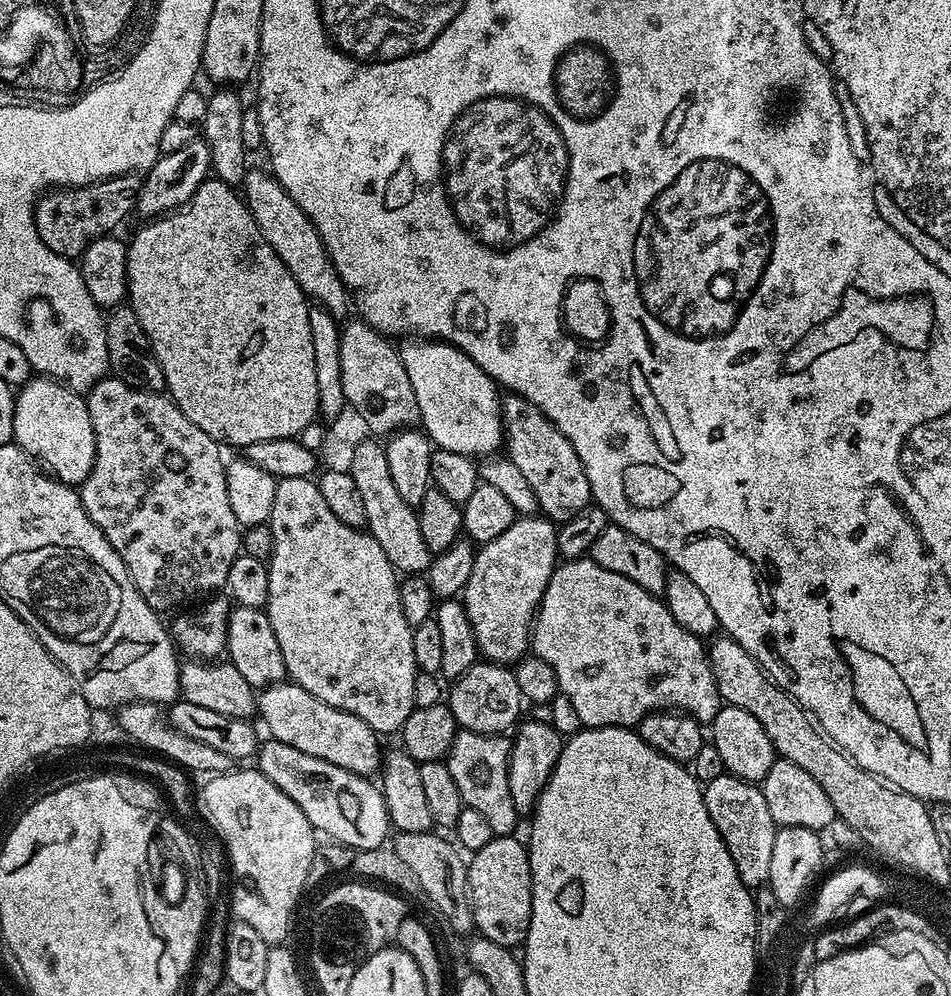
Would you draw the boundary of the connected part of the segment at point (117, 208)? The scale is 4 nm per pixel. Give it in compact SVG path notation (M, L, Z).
M129 174L127 176L118 176L107 180L99 181L95 184L81 184L79 186L68 186L63 190L53 191L45 195L39 201L36 209L36 234L39 240L50 250L59 256L76 258L83 254L88 245L100 237L107 237L115 233L115 228L127 218L133 215L136 207L136 199L140 196L140 186L142 180L139 175Z

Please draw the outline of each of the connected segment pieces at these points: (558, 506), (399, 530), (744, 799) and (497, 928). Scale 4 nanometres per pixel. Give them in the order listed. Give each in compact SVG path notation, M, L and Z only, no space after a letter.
M527 402L506 420L506 450L515 466L525 474L529 485L536 495L538 508L545 517L556 522L573 520L593 503L592 487L586 470L568 439L539 412Z
M367 438L357 446L354 452L352 477L358 486L358 494L362 494L362 502L366 506L368 522L367 531L386 550L386 558L400 574L420 574L430 563L429 553L422 542L422 530L417 509L402 500L402 494L394 486L390 478L390 466L384 453L385 445L379 439Z
M731 774L714 778L714 782L703 785L706 810L718 826L718 834L726 842L730 850L730 858L734 858L734 866L738 866L738 874L744 887L756 890L759 884L768 884L770 874L770 854L774 854L778 826L774 818L770 818L770 810L766 806L763 791L755 783L740 780Z
M512 834L493 835L492 840L486 842L486 846L482 846L482 850L471 853L470 859L467 861L468 890L475 931L480 931L477 933L483 939L505 946L523 945L524 939L528 937L528 927L532 917L532 870L528 861L528 850L525 841L515 840L516 838Z

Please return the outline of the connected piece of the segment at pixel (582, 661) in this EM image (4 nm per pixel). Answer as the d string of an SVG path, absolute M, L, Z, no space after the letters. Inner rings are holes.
M581 558L565 560L553 570L534 621L531 651L554 670L559 691L570 700L584 728L632 728L639 725L642 717L661 710L675 710L693 716L701 724L710 724L717 717L724 702L720 699L720 686L713 678L712 666L708 661L705 645L702 644L699 637L690 634L676 621L674 614L670 614L667 603L659 595L648 593L642 586L638 586L638 582L630 582L630 578L614 570L606 570L606 566L596 560Z

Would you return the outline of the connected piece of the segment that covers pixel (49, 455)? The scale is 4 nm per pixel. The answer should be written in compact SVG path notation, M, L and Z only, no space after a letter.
M32 378L19 389L12 435L15 443L39 461L61 484L83 485L96 464L96 431L88 401L81 393L55 379Z

